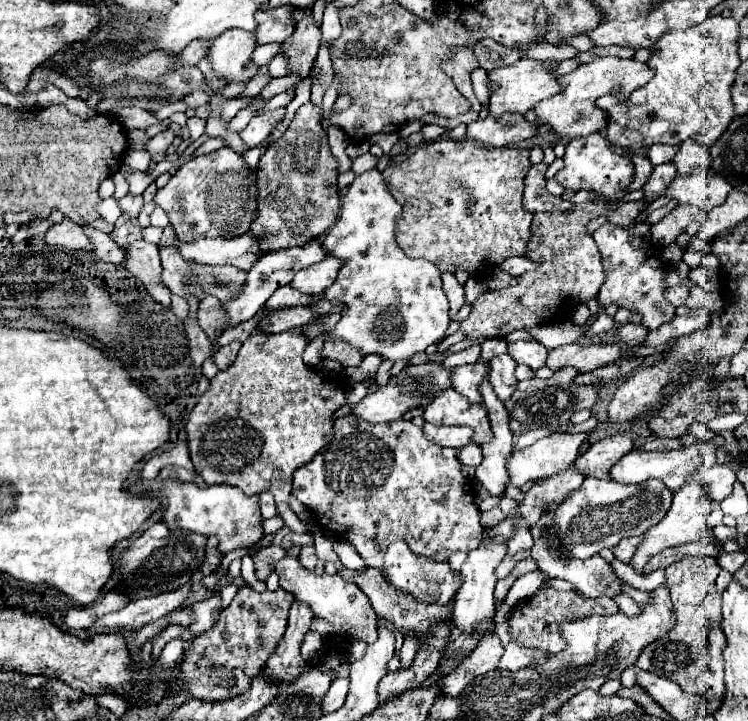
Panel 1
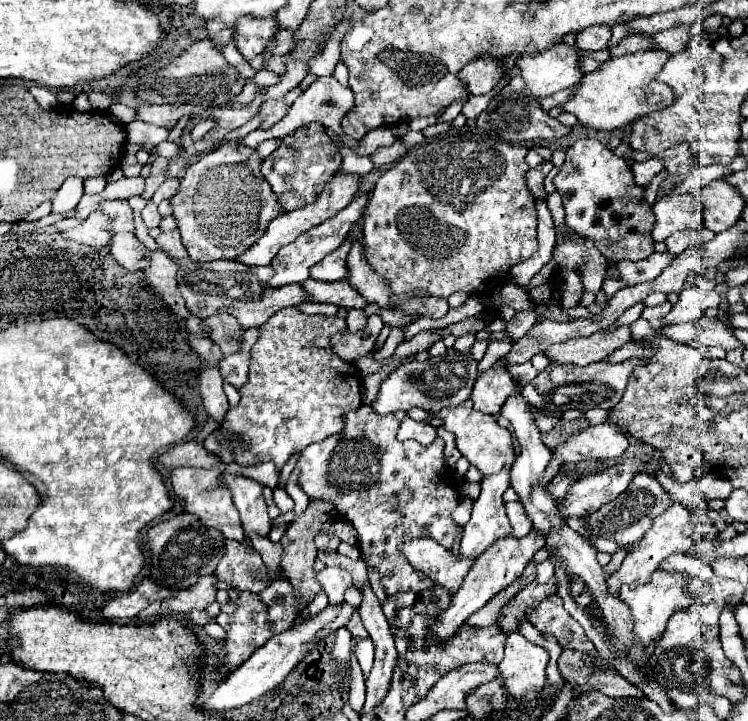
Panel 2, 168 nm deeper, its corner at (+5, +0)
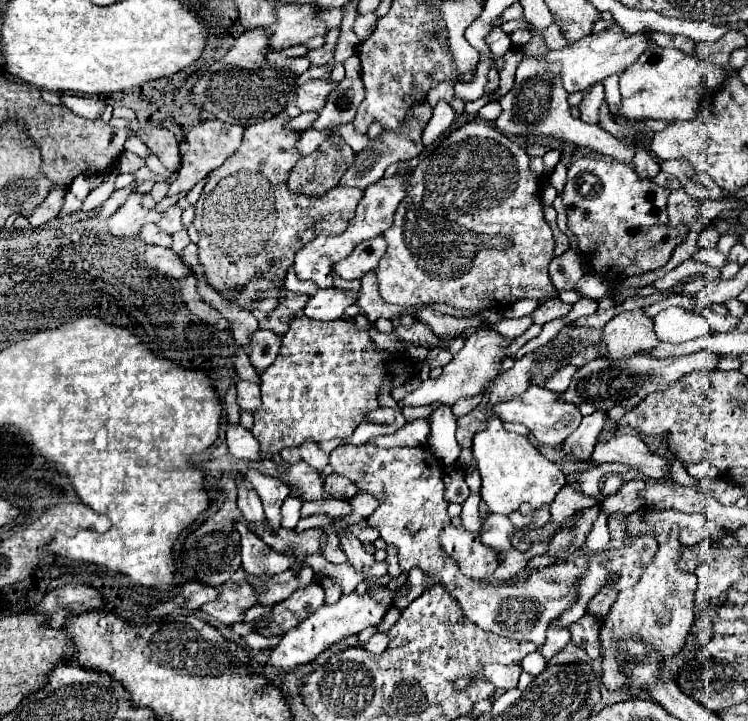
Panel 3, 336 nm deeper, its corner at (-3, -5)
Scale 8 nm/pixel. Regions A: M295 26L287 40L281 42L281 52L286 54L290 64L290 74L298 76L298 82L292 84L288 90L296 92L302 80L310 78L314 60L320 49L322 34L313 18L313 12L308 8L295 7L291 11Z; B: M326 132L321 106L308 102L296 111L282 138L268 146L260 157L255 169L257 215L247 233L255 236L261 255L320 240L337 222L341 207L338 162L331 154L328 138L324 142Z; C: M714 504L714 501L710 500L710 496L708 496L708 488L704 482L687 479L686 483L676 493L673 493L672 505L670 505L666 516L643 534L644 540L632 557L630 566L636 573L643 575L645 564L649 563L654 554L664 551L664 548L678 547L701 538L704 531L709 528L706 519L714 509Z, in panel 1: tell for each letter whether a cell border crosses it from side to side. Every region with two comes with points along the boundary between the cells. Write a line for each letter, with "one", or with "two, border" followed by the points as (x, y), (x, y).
A: one
B: one
C: one

